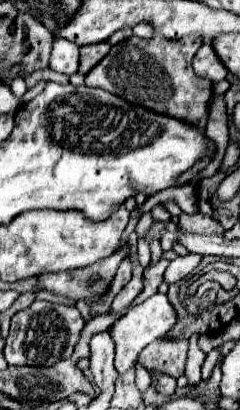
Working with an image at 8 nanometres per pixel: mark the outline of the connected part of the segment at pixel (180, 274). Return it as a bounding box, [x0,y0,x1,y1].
[164,253,201,285]

